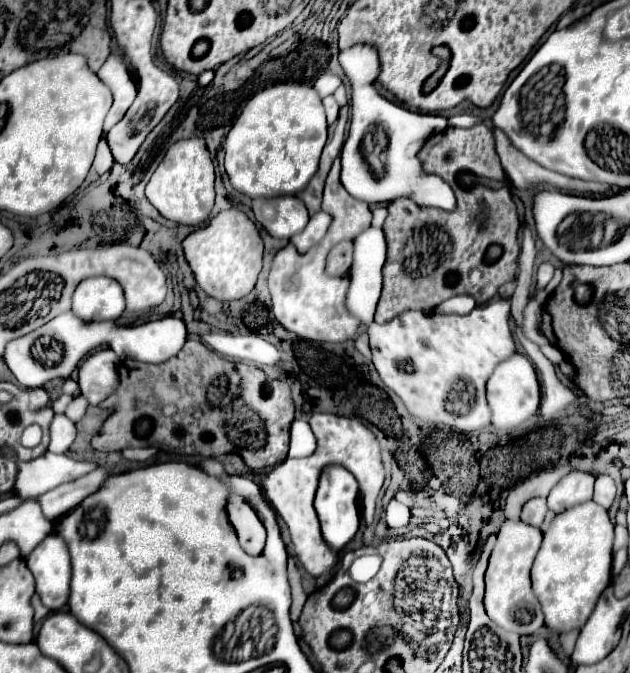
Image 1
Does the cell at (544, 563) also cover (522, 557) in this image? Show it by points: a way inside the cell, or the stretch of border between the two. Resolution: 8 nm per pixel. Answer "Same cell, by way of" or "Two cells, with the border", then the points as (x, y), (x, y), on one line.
Two cells, with the border (543, 530), (542, 544), (534, 559), (530, 577), (535, 598), (539, 601), (544, 614), (544, 628)

